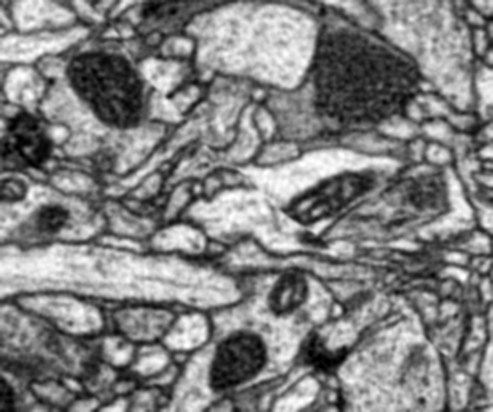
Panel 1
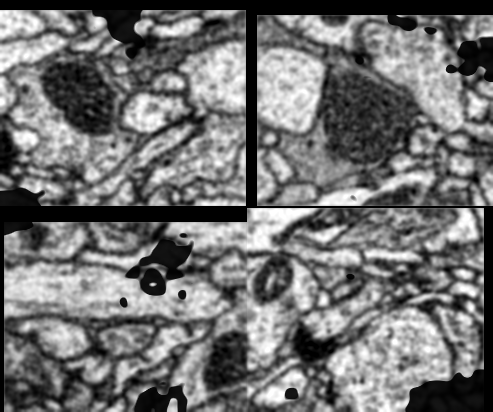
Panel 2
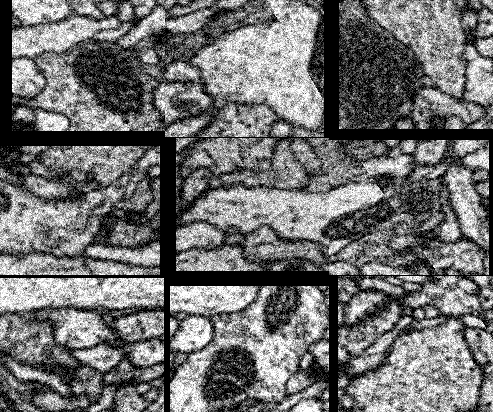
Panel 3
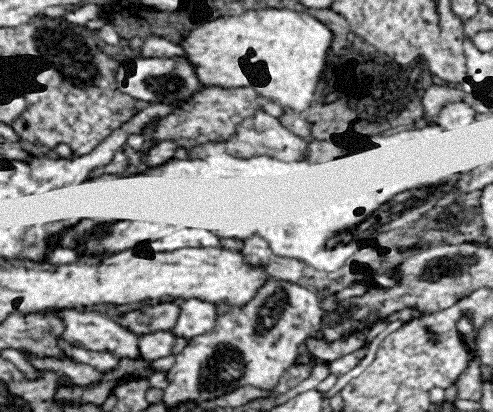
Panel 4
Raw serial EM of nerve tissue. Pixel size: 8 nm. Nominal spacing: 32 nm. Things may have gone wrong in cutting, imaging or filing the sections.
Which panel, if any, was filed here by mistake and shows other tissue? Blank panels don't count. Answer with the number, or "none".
none

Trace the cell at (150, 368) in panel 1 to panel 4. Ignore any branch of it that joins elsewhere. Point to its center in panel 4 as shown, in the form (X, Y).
(156, 346)

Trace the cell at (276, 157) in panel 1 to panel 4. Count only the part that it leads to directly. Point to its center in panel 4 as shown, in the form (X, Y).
(319, 152)

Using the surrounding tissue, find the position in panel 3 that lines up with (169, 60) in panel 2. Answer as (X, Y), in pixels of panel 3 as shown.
(180, 54)

